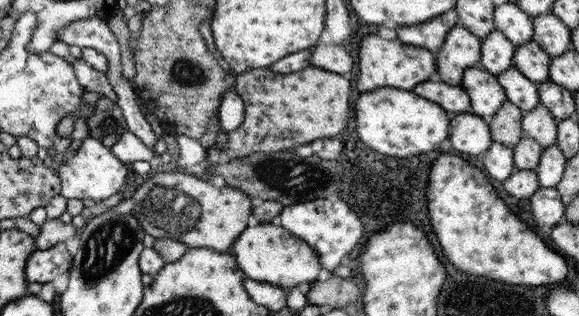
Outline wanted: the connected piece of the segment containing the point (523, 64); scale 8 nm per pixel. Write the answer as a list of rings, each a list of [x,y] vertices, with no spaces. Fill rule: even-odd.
[[[529,40],[525,44],[515,46],[513,67],[525,78],[536,84],[549,82],[550,56],[535,41]]]

